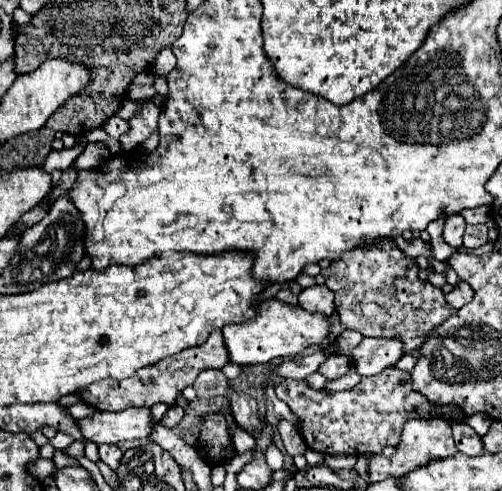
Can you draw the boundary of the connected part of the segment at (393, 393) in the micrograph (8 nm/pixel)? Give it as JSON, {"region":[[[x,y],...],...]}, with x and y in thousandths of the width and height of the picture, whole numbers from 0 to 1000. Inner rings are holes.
{"region":[[[771,747],[743,768],[719,768],[715,784],[695,796],[659,800],[624,792],[608,772],[564,772],[552,788],[552,809],[564,813],[592,849],[592,874],[612,910],[643,927],[739,927],[759,923],[771,906],[799,898],[803,866],[831,849],[882,849],[898,862],[926,862],[930,845],[910,825],[863,825],[819,784],[819,764],[791,747]]]}

